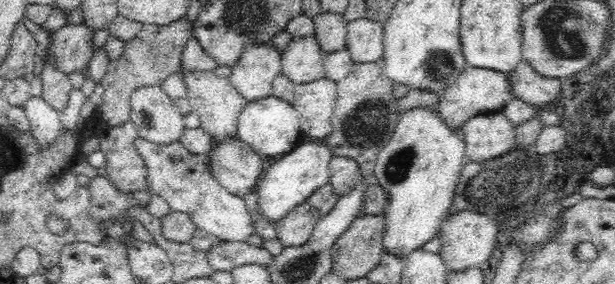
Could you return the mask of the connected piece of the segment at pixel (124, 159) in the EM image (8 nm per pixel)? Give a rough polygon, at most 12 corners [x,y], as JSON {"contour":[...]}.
{"contour":[[132,121],[99,134],[108,177],[121,192],[147,188]]}

